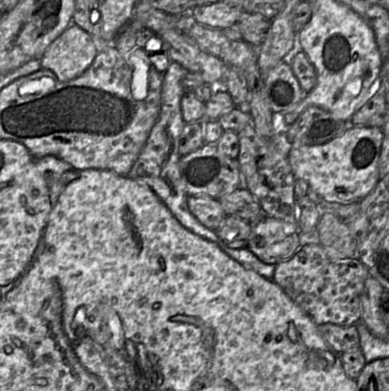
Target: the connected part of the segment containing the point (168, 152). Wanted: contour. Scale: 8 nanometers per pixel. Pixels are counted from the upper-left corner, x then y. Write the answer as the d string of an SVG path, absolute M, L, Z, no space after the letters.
M171 62L168 69L163 73L161 108L158 119L152 127L148 139L137 160L128 172L127 177L136 180L139 183L146 184L166 206L179 224L186 230L211 243L214 243L230 258L246 269L252 270L266 279L273 280L276 265L262 262L247 247L232 248L226 245L217 236L214 230L210 230L202 225L188 209L188 194L184 189L184 183L179 172L179 160L181 155L178 151L180 134L185 125L180 106L182 96L184 95L182 80L187 73L188 71L176 62Z

